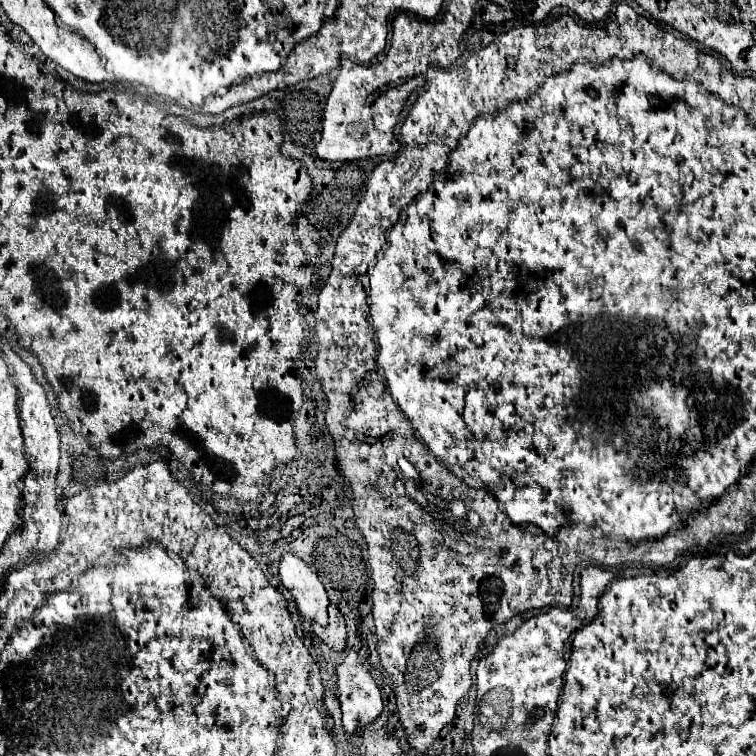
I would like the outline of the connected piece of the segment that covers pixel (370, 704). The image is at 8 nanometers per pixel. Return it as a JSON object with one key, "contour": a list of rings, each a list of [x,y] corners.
{"contour":[[[346,649],[342,663],[336,665],[338,673],[338,701],[342,705],[342,725],[346,733],[356,731],[356,727],[364,727],[372,723],[382,711],[382,693],[372,677],[372,673],[360,663],[360,655],[356,649]]]}

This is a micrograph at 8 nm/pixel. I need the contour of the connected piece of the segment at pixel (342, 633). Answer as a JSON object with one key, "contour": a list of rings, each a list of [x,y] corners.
{"contour":[[[330,603],[330,607],[328,607],[328,617],[330,617],[330,621],[326,627],[322,627],[320,623],[314,621],[312,629],[328,647],[342,651],[346,647],[346,621],[334,603]]]}

